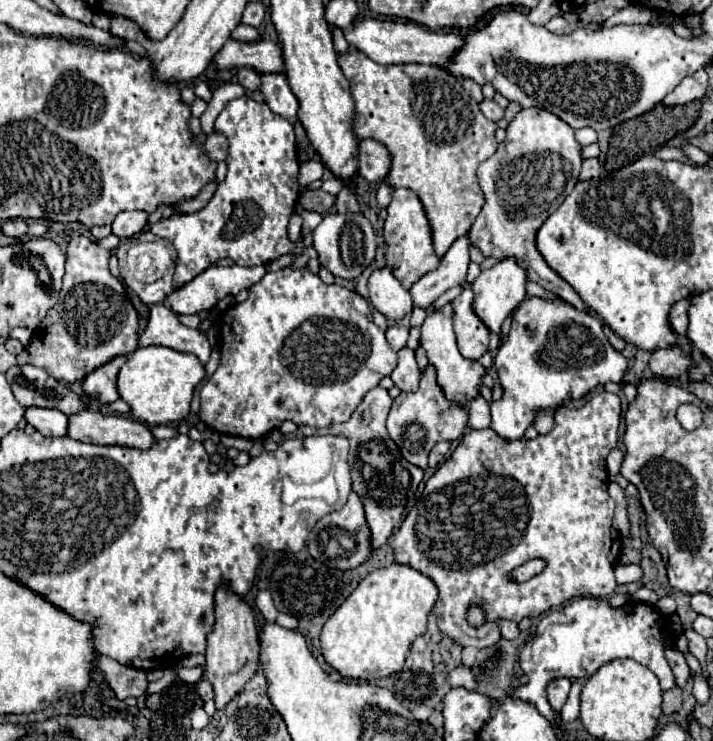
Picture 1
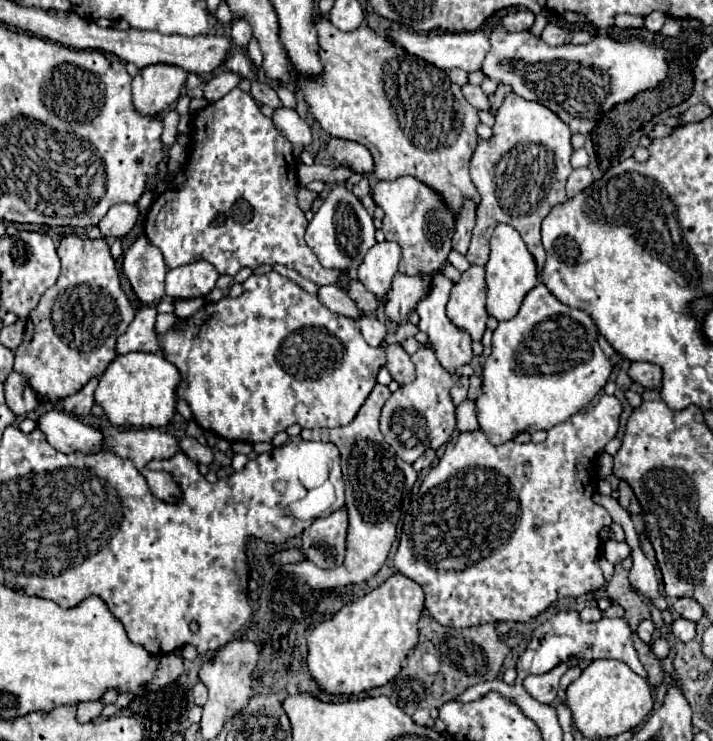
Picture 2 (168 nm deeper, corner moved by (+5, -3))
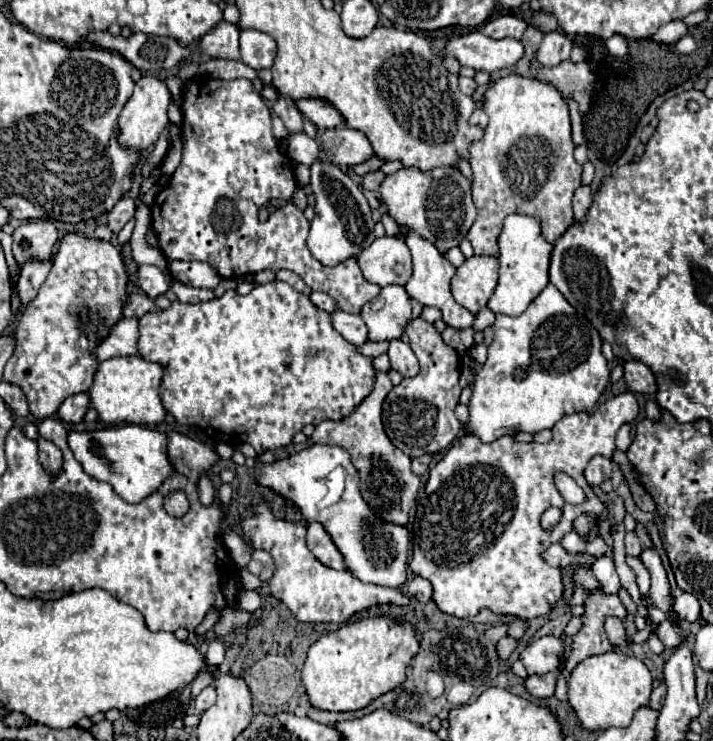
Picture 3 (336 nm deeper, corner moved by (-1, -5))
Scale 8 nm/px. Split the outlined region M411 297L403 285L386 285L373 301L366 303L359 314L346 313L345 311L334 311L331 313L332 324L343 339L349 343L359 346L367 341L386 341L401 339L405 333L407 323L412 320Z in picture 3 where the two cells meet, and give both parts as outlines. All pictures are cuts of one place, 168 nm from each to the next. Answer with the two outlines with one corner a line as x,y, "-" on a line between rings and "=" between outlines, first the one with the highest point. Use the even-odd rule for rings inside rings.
386,285
373,301
366,303
365,307
359,313
366,323
369,331
369,341
386,341
401,339
405,333
407,323
412,320
411,297
406,292
403,285
=
338,310
331,313
331,317
336,331
349,343
359,346
369,341
368,327
361,315

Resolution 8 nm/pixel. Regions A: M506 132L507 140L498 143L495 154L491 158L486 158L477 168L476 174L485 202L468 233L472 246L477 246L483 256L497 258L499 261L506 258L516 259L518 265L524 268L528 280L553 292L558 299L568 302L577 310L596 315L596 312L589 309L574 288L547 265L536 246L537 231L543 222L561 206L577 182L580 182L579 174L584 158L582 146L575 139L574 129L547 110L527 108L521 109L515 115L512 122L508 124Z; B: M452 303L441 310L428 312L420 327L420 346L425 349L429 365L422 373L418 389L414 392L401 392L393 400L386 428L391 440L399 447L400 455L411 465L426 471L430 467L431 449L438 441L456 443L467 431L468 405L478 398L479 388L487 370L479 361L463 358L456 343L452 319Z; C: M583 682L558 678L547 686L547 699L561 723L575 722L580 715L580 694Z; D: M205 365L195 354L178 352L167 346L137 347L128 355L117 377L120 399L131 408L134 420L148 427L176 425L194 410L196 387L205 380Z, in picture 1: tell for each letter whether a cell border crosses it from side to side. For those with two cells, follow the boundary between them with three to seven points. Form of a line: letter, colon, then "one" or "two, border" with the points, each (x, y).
A: one
B: two, border (429, 365), (435, 371), (436, 383), (444, 395), (451, 402), (460, 404), (466, 410)
C: two, border (572, 681), (568, 695), (558, 715)
D: one

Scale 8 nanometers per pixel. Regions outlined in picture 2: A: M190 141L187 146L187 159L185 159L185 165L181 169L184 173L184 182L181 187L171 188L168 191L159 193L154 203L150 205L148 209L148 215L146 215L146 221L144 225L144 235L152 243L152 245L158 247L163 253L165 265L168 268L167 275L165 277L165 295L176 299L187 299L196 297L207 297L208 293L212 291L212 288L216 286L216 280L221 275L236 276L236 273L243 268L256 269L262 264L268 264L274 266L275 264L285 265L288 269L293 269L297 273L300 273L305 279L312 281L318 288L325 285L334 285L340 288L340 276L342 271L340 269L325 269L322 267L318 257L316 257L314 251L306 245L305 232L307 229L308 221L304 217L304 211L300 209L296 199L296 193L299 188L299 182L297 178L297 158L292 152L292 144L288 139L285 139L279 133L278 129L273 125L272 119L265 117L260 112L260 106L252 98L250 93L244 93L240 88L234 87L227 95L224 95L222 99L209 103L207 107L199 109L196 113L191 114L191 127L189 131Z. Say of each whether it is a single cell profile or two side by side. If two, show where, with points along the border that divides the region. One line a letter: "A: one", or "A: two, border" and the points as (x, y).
A: two, border (168, 270), (194, 260), (202, 259), (207, 260), (217, 270), (219, 275)

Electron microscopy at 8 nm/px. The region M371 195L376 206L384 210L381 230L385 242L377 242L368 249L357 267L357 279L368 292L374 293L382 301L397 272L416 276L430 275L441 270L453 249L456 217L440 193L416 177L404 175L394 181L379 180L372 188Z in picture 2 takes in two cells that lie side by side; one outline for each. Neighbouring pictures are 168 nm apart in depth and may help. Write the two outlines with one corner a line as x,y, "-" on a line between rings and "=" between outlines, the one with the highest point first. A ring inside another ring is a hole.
408,175
394,181
379,180
371,190
377,207
384,210
382,232
385,241
395,241
401,248
398,272
404,275
430,275
439,272
448,258
456,231
452,208
432,187
=
395,241
377,242
368,249
360,266
357,267
359,281
368,292
385,298
393,277
398,272
401,248

